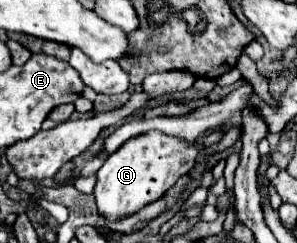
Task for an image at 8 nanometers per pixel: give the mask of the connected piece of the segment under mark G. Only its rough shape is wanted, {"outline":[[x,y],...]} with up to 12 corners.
{"outline":[[129,139],[97,173],[105,221],[159,199],[195,165],[193,143]]}

